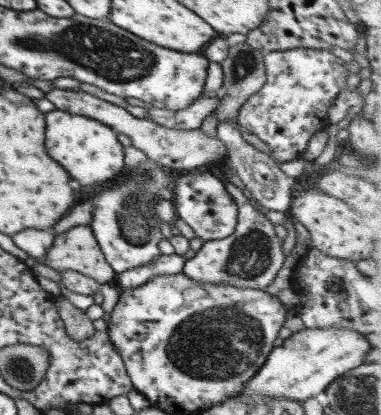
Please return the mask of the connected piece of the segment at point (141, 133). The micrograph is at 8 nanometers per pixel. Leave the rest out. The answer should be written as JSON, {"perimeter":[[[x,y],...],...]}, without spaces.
{"perimeter":[[[50,89],[43,94],[46,100],[50,100],[58,110],[80,114],[88,118],[96,119],[104,123],[116,134],[123,134],[130,139],[134,148],[141,150],[152,162],[158,162],[160,166],[178,170],[190,171],[196,166],[221,161],[225,163],[227,150],[218,138],[208,138],[198,129],[194,130],[170,130],[165,126],[157,125],[148,118],[136,118],[122,107],[106,102],[80,90]]]}

